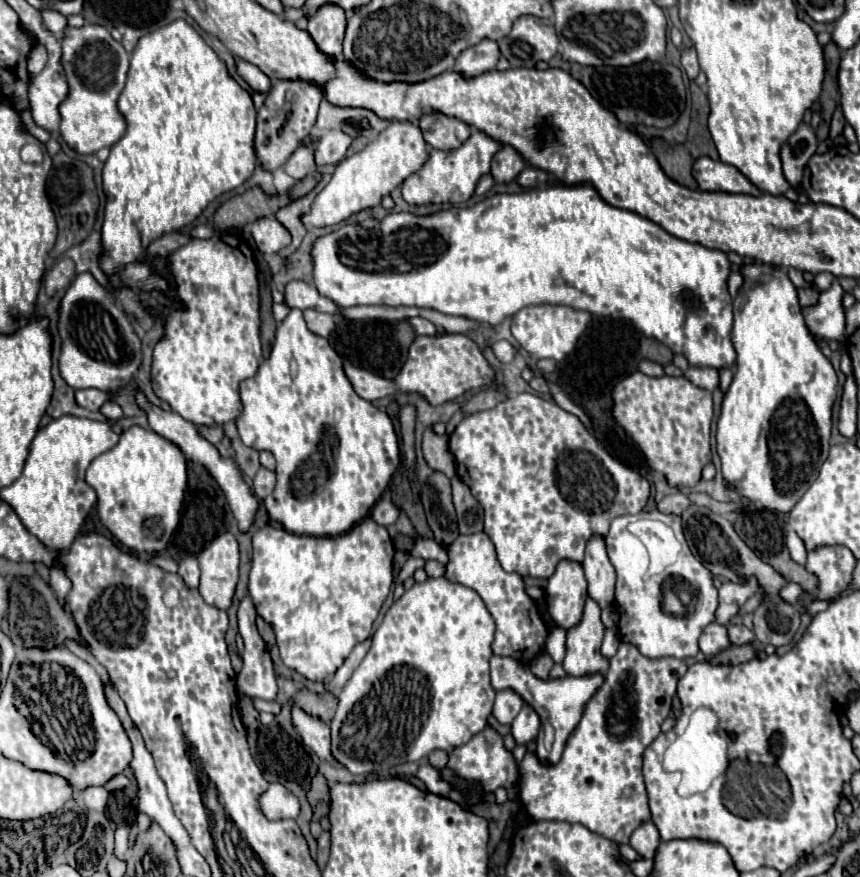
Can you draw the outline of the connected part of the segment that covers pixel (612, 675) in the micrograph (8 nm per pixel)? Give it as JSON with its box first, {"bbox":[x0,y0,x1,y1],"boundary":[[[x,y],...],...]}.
{"bbox":[520,642,688,844],"boundary":[[[622,642],[618,652],[610,658],[610,668],[604,674],[604,684],[588,702],[576,732],[568,738],[564,754],[558,764],[542,764],[536,754],[526,752],[520,762],[522,804],[536,820],[562,820],[570,824],[582,824],[592,832],[602,834],[618,844],[626,844],[630,834],[650,820],[648,796],[642,778],[642,754],[660,734],[660,724],[670,714],[672,696],[678,680],[688,666],[684,660],[648,660],[634,644]]]}

